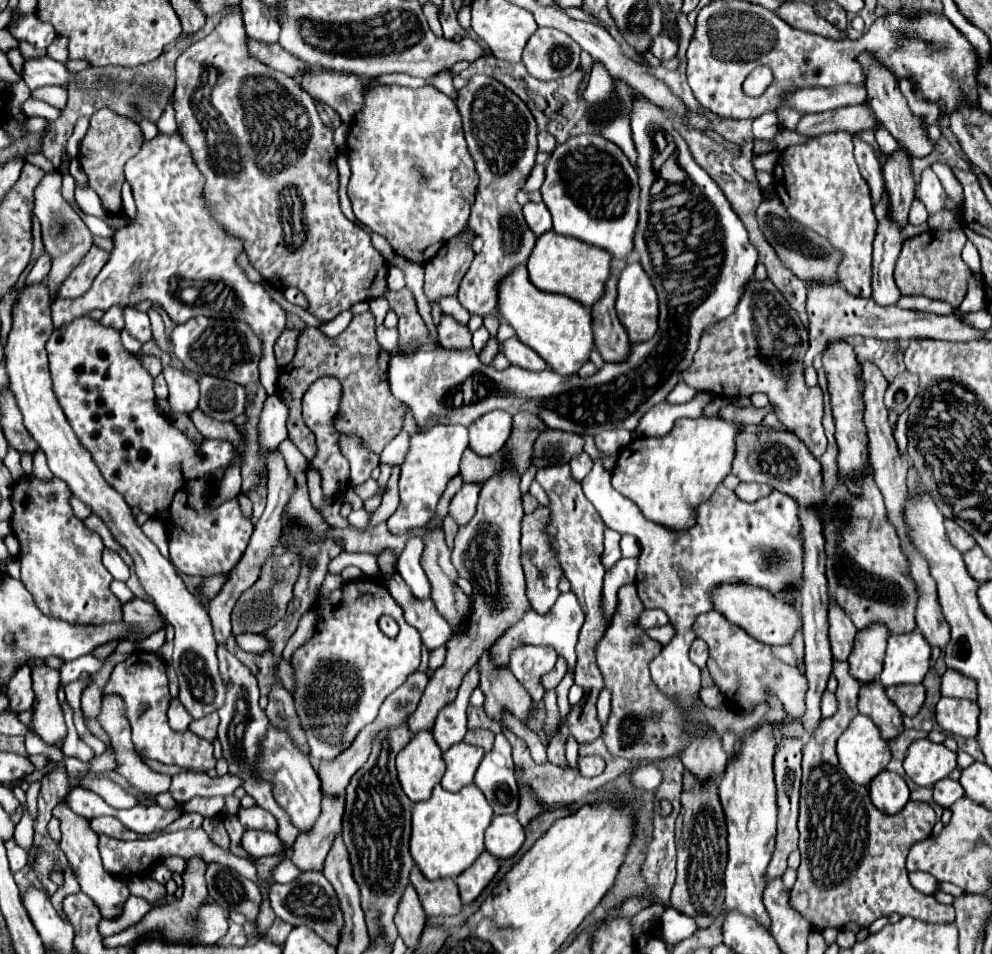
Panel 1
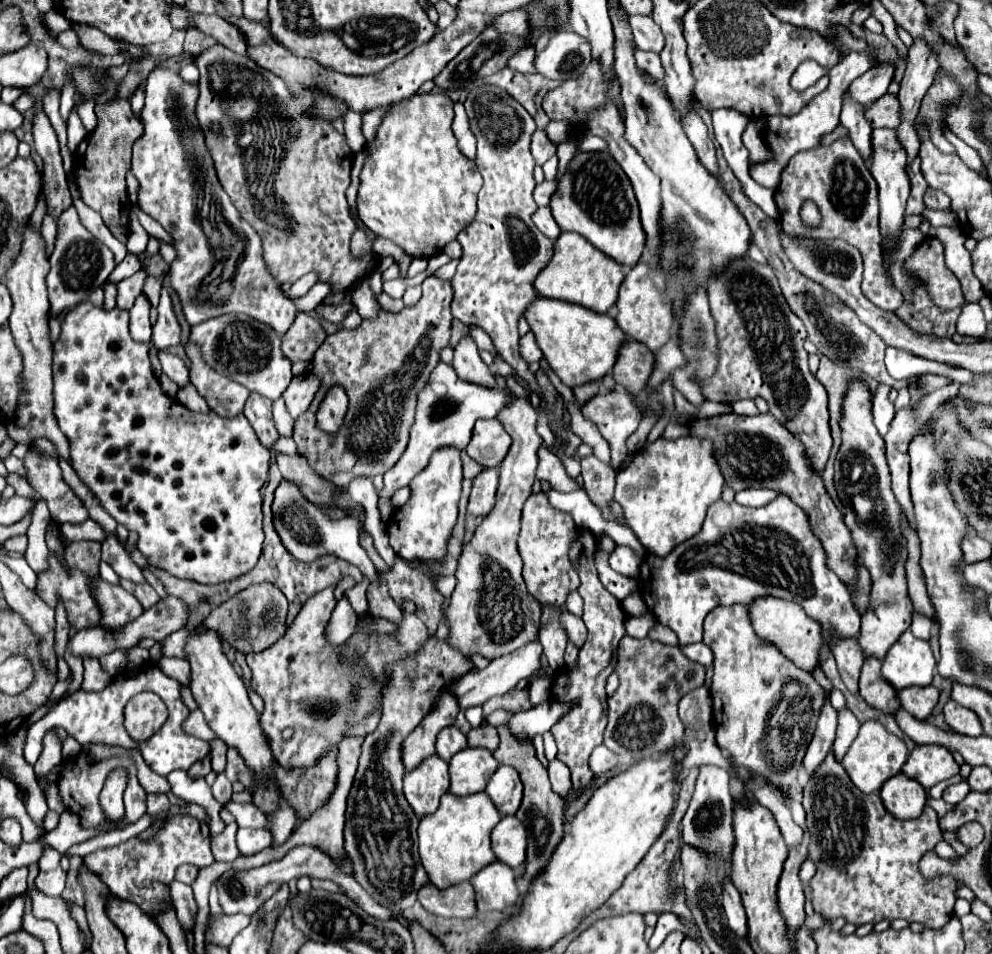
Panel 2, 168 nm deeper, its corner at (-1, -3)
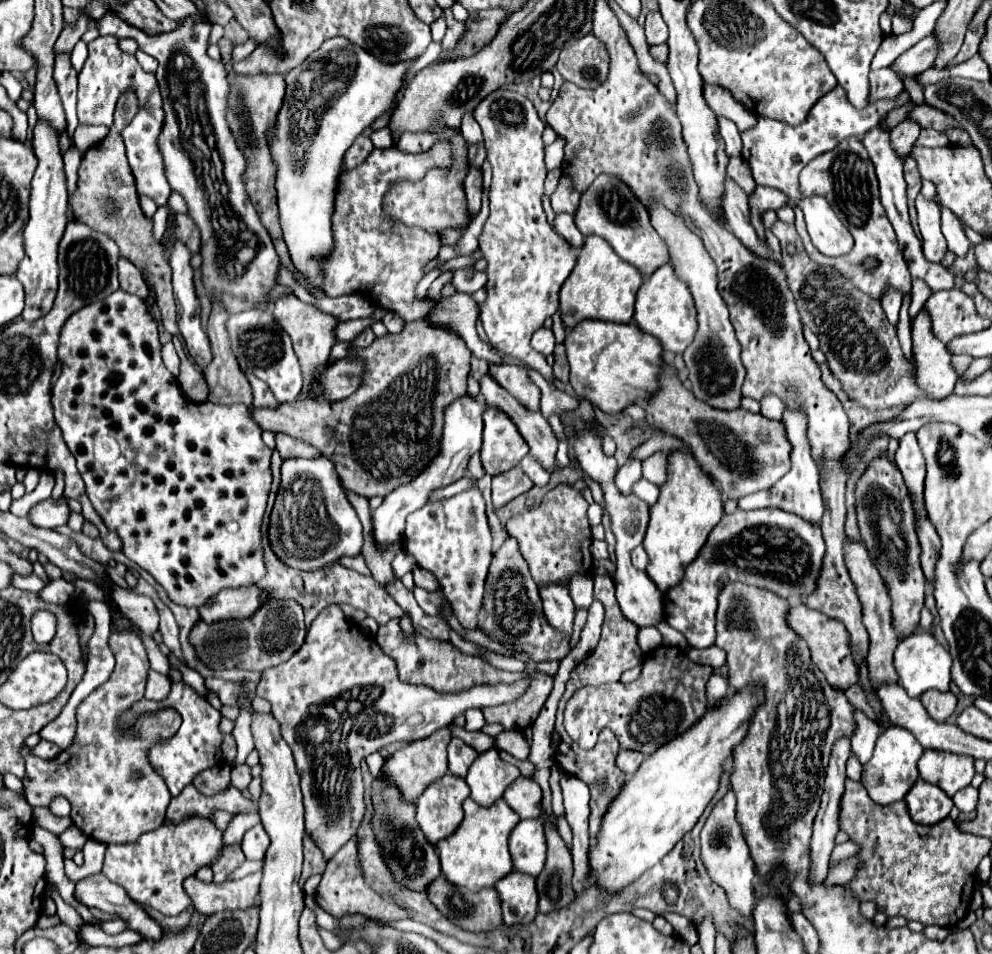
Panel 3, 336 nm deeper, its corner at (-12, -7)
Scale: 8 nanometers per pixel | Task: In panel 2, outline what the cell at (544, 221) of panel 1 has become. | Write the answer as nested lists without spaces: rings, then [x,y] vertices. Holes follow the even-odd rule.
[[[548,206],[538,208],[538,210],[534,212],[532,220],[534,220],[536,228],[538,228],[544,236],[548,236],[550,240],[556,240],[556,238],[558,238],[560,228],[558,228],[558,224],[554,222],[554,218],[552,218],[552,214],[550,214],[550,208],[548,208]]]

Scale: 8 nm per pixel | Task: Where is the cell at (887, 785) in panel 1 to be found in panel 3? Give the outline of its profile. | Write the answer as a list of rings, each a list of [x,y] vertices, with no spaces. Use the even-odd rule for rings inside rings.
[[[919,780],[909,790],[909,794],[905,796],[905,802],[909,806],[911,818],[917,824],[937,824],[941,822],[941,818],[947,818],[953,808],[953,800],[945,796],[941,788],[923,780]]]

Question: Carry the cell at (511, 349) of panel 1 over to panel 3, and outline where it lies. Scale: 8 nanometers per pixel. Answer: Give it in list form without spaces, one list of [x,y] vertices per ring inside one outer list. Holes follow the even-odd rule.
[[[539,328],[539,330],[533,334],[531,346],[533,346],[537,352],[541,352],[543,356],[553,354],[553,348],[555,348],[555,336],[553,336],[553,332],[547,330],[547,328]]]

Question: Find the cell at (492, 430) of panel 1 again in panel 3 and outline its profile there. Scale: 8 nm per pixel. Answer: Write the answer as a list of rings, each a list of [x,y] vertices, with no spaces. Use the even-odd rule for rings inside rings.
[[[487,406],[483,412],[483,446],[481,446],[481,462],[487,474],[497,476],[515,468],[523,456],[529,452],[523,436],[517,432],[517,426],[505,412],[499,408]]]

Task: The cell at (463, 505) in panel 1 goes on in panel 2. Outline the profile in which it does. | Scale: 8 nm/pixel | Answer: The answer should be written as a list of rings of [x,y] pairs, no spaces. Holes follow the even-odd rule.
[[[490,468],[478,474],[472,482],[470,498],[468,498],[468,514],[472,516],[484,516],[492,510],[496,498],[496,486],[498,486],[498,470]]]

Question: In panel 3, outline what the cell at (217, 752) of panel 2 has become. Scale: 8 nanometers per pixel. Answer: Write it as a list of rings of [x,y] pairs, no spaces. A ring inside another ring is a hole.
[[[241,764],[241,766],[237,766],[237,768],[231,770],[231,782],[233,782],[233,786],[239,788],[239,790],[245,790],[245,788],[249,786],[251,778],[253,778],[253,776],[251,776],[251,768],[249,768],[247,764]]]

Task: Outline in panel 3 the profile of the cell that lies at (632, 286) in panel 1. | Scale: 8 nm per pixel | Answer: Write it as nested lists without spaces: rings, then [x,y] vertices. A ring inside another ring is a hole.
[[[671,264],[661,266],[643,282],[637,292],[633,320],[637,322],[637,326],[641,326],[643,332],[659,338],[665,352],[681,354],[693,342],[693,336],[697,332],[697,310],[687,284],[677,278]]]

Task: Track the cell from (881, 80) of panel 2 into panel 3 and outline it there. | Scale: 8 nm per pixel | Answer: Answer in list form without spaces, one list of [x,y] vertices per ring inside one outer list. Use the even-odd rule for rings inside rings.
[[[931,32],[929,36],[919,40],[913,48],[903,52],[891,66],[899,76],[903,76],[903,74],[917,76],[919,72],[933,66],[937,52],[939,52],[939,38],[935,32]]]

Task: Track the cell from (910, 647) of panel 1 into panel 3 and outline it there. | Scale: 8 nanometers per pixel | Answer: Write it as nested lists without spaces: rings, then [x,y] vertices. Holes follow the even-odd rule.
[[[913,634],[899,642],[895,650],[895,670],[899,676],[899,684],[907,690],[911,698],[919,698],[925,690],[935,688],[939,692],[949,692],[951,684],[951,654],[933,638],[933,634]]]

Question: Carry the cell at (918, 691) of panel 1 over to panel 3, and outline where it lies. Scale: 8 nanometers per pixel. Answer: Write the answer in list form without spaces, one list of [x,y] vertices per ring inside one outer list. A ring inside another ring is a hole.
[[[927,690],[921,694],[921,704],[925,706],[927,714],[935,720],[935,722],[945,722],[955,706],[957,706],[957,698],[953,692],[937,692],[937,690]]]

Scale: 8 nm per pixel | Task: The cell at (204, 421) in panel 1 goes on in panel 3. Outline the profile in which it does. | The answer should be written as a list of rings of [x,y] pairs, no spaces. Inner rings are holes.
[[[177,335],[172,336],[172,342],[175,346],[179,358],[181,358],[181,372],[177,376],[177,382],[181,386],[181,392],[185,394],[187,400],[191,402],[207,402],[207,384],[203,380],[203,372],[195,368],[187,356],[185,356],[183,343]]]

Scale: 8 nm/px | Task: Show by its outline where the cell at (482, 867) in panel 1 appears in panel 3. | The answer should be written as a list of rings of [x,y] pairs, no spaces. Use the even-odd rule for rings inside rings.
[[[513,870],[511,876],[495,884],[495,890],[499,892],[503,922],[507,926],[533,922],[537,914],[537,888],[533,876]]]

